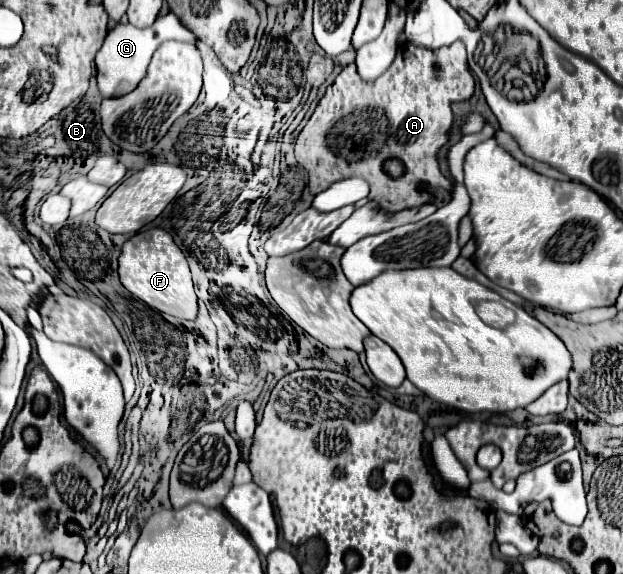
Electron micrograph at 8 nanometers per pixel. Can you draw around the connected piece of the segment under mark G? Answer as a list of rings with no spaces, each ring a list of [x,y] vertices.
[[[166,17],[156,19],[156,23],[152,27],[148,27],[148,29],[138,29],[138,27],[130,25],[130,23],[128,25],[120,25],[118,23],[108,33],[102,49],[96,53],[96,69],[98,69],[96,79],[98,79],[98,89],[100,89],[102,97],[104,99],[108,99],[108,97],[122,97],[122,95],[134,91],[136,85],[146,75],[146,69],[148,69],[152,53],[166,39],[180,39],[180,41],[186,41],[186,43],[188,41],[196,43],[196,37],[190,35],[190,31],[176,19],[166,19]]]

